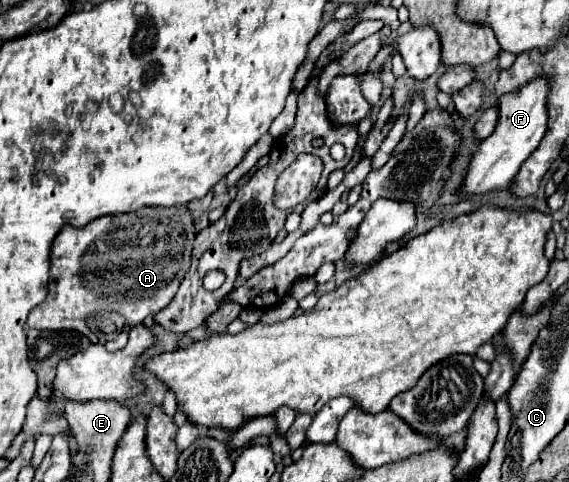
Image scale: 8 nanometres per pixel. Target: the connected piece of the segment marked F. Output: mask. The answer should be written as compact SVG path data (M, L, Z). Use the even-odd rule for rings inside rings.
M534 77L526 85L518 87L514 93L506 93L500 99L500 119L496 125L496 131L482 141L478 151L472 157L468 177L464 181L462 191L466 195L472 193L486 193L494 189L508 187L516 173L520 171L520 165L530 157L530 153L540 145L546 129L548 129L548 93L550 93L550 81L548 77Z

